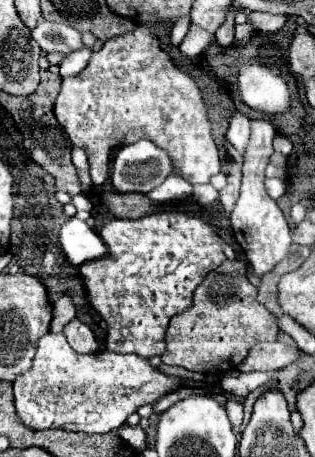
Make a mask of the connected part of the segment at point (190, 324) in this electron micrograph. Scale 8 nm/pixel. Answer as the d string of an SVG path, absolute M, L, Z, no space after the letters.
M224 260L202 280L194 290L192 306L170 320L166 352L162 354L164 364L182 366L206 376L224 376L238 368L254 344L278 338L276 318L256 300L258 288L250 284L246 268L242 260Z

